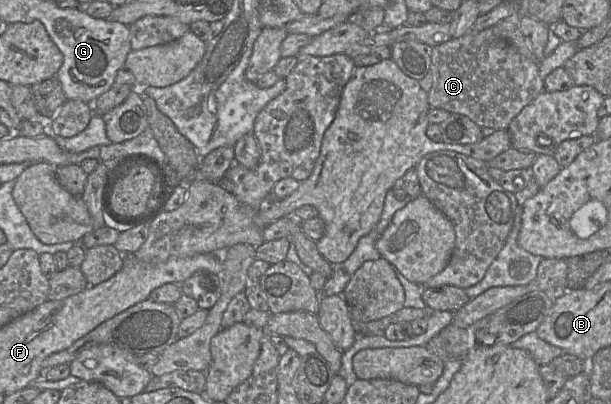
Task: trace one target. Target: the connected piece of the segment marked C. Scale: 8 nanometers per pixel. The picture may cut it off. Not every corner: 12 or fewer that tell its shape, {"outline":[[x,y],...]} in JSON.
{"outline":[[492,27],[432,47],[430,107],[506,130],[544,91]]}

